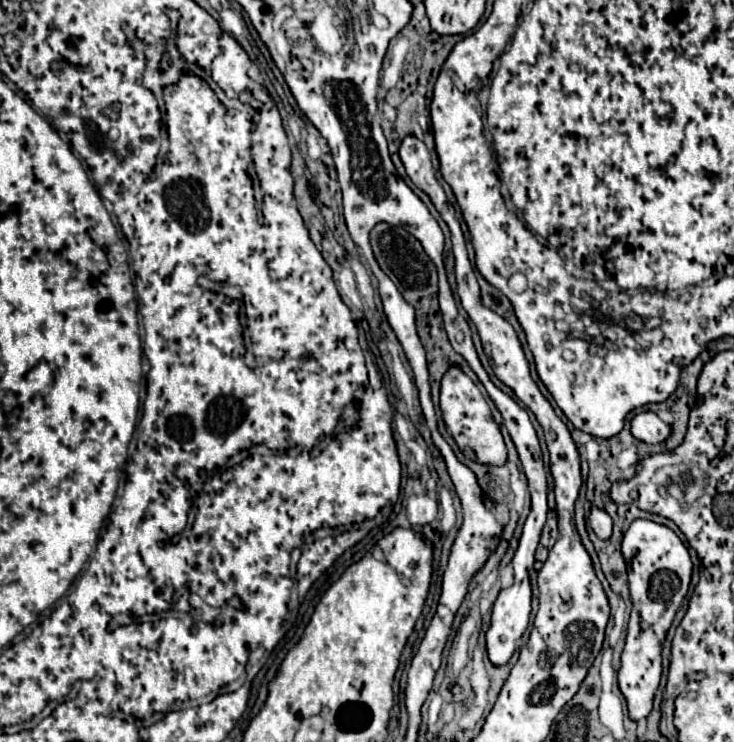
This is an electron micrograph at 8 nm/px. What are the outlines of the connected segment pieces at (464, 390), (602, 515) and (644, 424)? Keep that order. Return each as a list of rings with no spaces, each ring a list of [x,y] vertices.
[[[451,366],[443,378],[441,378],[441,412],[443,412],[443,420],[445,426],[449,430],[449,434],[453,436],[453,440],[457,442],[459,450],[481,464],[493,464],[499,466],[505,462],[507,458],[507,448],[503,444],[503,436],[499,432],[499,426],[495,424],[489,404],[485,402],[483,394],[479,392],[479,388],[473,384],[473,380],[459,368],[459,366]]]
[[[597,506],[591,508],[589,526],[593,528],[597,538],[601,538],[601,540],[609,540],[611,534],[613,534],[613,520],[611,520],[611,516],[603,508],[597,508]]]
[[[641,412],[631,420],[631,434],[647,444],[661,444],[671,434],[671,426],[665,424],[655,412]]]

